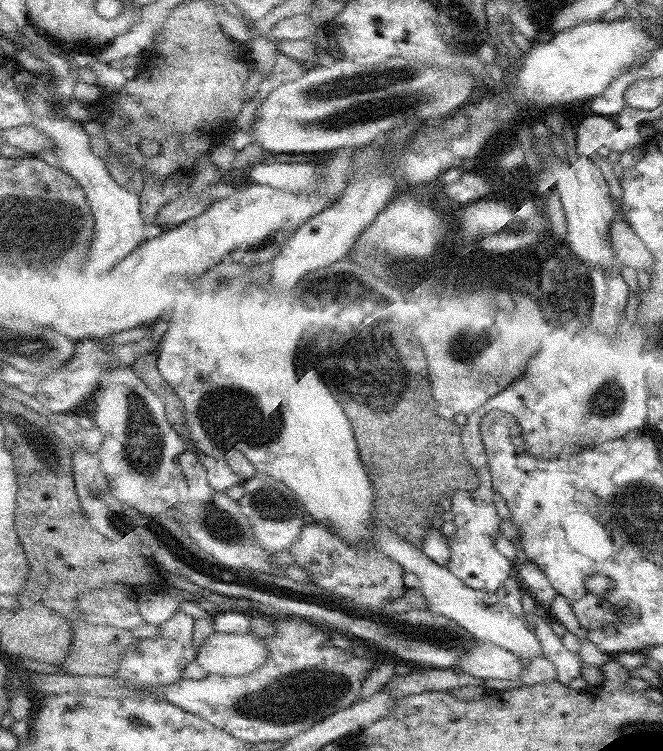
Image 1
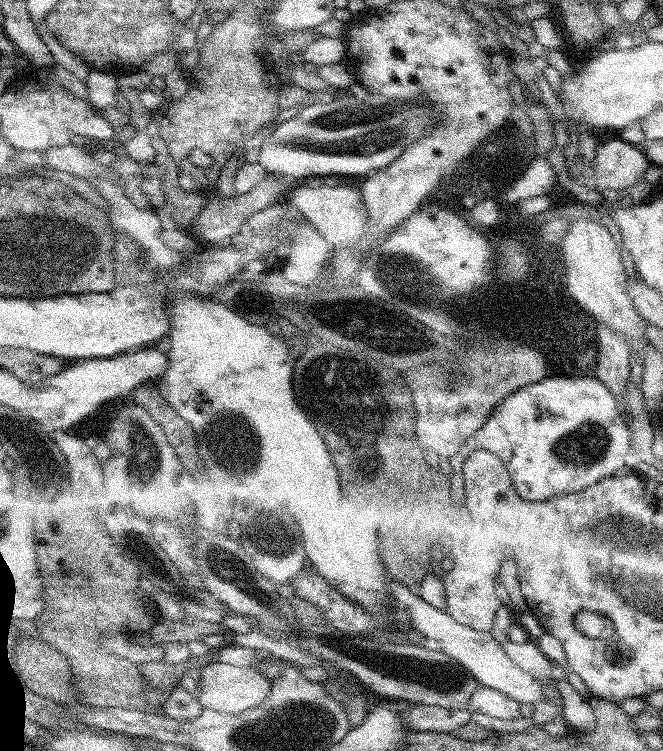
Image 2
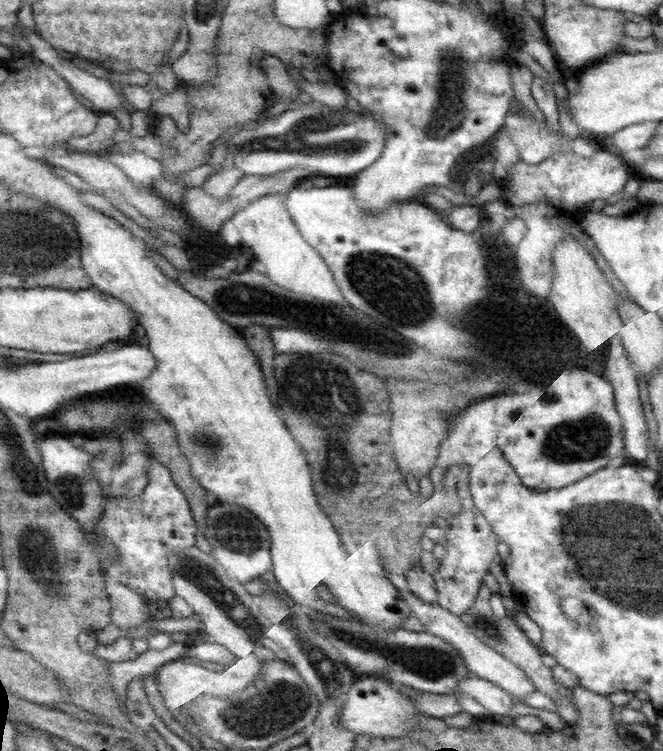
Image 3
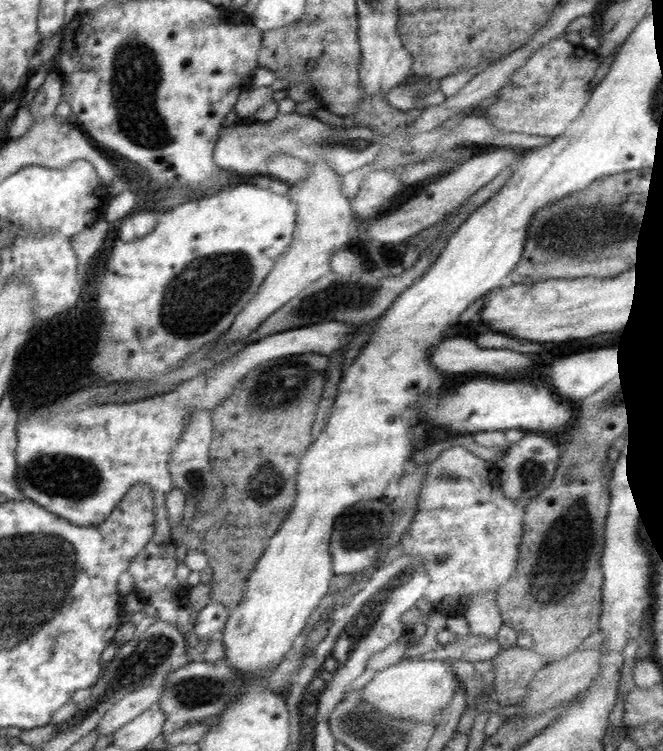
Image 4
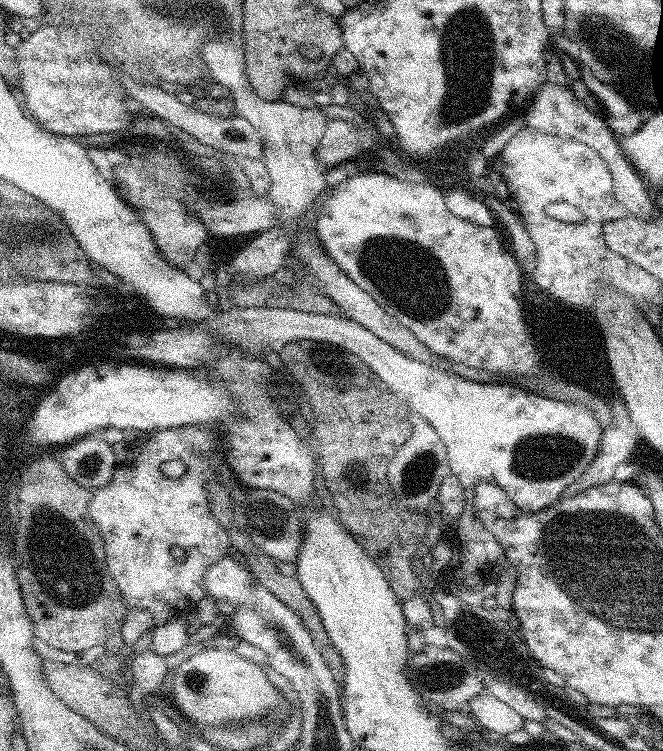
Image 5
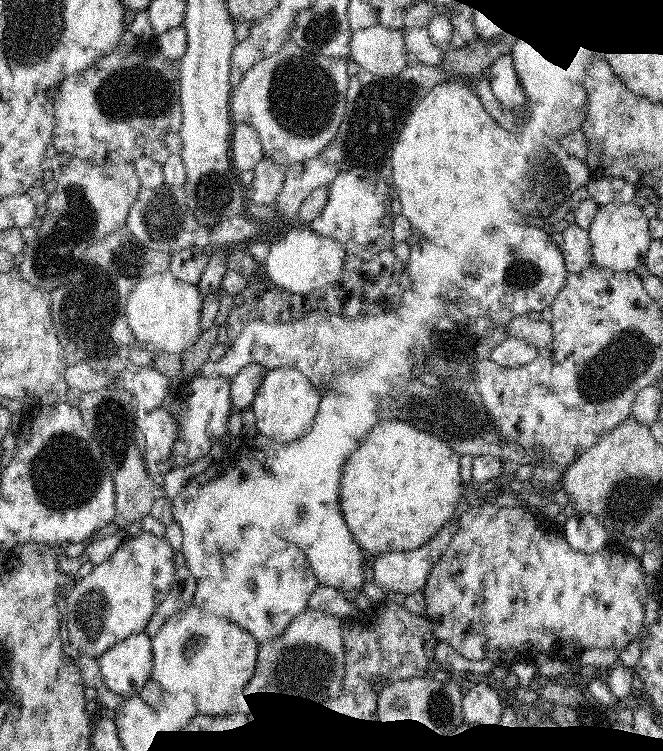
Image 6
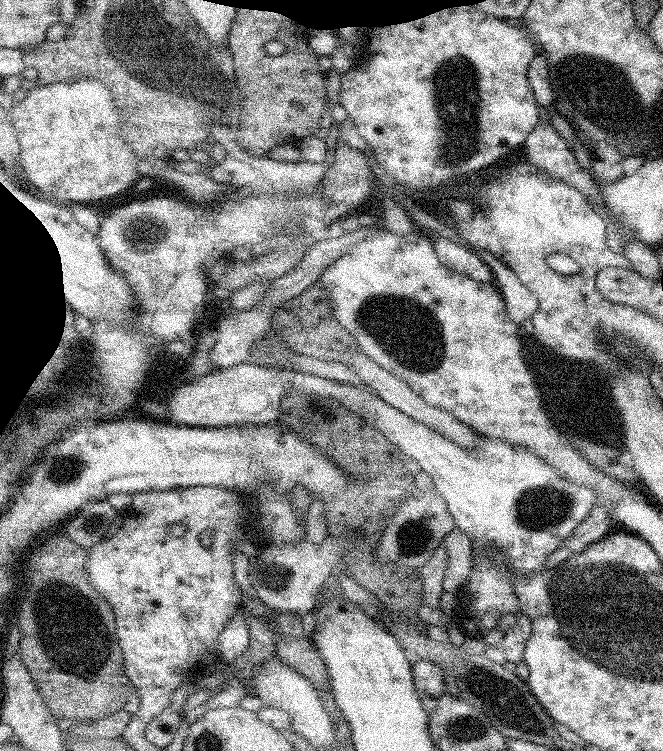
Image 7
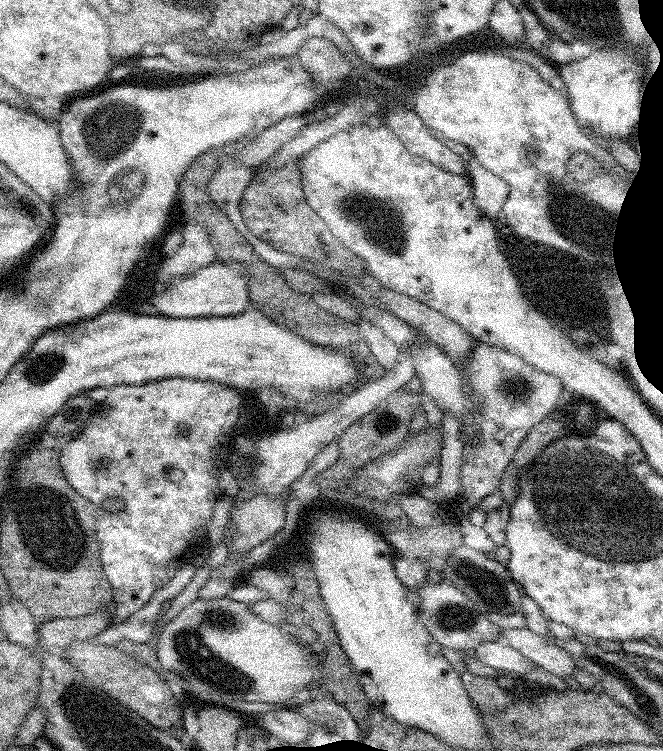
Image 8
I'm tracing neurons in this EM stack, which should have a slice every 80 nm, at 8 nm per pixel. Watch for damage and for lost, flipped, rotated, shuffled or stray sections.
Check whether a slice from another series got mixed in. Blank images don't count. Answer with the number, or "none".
6

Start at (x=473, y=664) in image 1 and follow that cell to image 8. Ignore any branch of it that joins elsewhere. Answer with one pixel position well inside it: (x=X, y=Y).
(x=500, y=656)

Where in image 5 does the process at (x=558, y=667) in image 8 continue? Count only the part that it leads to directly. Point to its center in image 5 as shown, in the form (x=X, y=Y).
(x=520, y=701)

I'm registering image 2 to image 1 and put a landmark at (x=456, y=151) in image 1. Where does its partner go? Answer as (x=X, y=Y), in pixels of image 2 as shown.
(x=479, y=179)

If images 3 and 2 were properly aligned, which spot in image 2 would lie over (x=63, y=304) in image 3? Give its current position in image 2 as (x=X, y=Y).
(x=84, y=309)

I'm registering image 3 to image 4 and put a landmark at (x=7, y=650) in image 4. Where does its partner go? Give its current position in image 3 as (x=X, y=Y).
(x=631, y=616)

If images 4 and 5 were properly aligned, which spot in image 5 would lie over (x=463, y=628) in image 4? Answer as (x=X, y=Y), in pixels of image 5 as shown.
(x=161, y=623)

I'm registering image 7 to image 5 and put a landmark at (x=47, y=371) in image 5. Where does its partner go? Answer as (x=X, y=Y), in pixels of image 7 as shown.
(x=46, y=437)

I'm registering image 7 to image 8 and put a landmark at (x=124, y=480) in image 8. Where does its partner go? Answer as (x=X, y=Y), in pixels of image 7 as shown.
(x=148, y=585)

